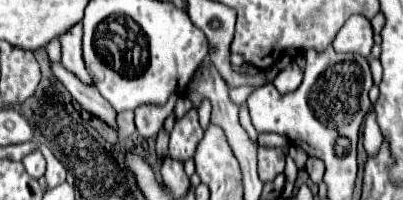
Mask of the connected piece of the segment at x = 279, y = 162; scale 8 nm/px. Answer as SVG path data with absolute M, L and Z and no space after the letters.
M258 146L258 174L262 182L272 182L276 174L284 172L284 150Z

